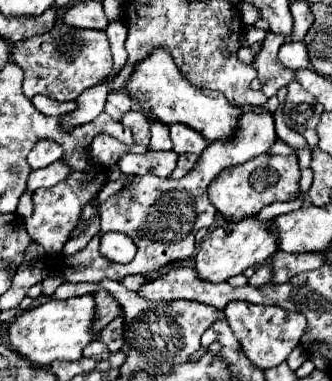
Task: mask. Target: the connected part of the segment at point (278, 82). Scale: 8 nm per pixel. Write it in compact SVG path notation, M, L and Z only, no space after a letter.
M273 31L267 33L259 55L253 61L253 67L259 73L259 81L261 81L261 91L265 93L265 97L271 97L279 91L279 87L285 87L293 81L295 71L283 67L283 63L279 63L277 59L277 51L279 47L285 43L285 35L273 35Z

